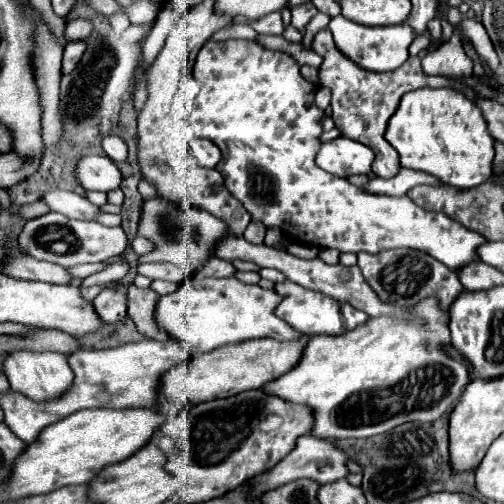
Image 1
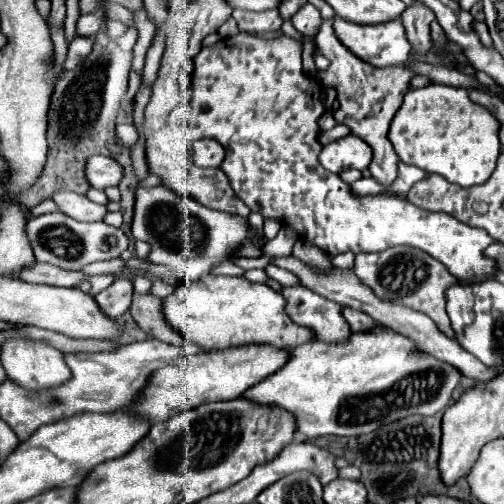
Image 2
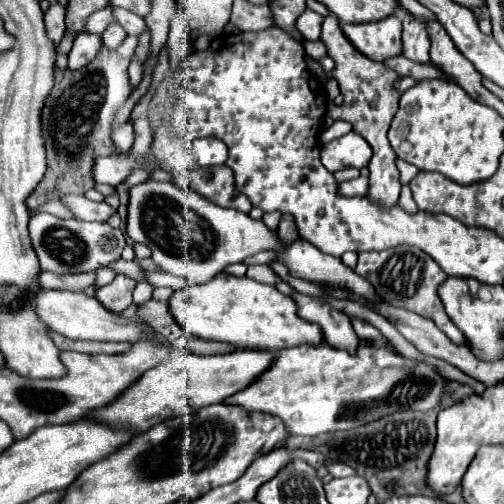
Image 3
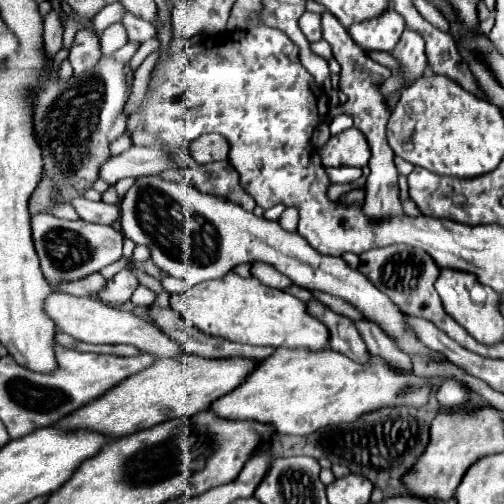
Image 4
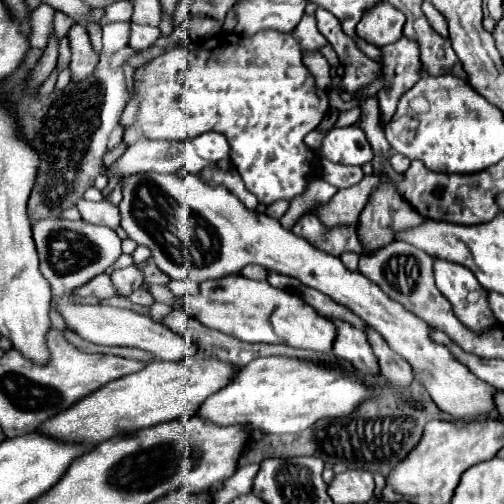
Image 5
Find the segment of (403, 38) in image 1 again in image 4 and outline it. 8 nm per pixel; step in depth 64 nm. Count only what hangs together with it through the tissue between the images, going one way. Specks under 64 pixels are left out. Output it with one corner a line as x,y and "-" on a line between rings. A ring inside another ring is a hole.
388,8
388,12
380,14
376,20
364,20
354,28
348,28
348,34
364,52
392,52
404,32
404,26
404,18
396,14
394,8

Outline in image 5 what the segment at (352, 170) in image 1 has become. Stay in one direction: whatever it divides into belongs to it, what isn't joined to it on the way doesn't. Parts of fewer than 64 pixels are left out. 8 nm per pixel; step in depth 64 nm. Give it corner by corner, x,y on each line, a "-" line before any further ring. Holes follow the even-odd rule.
354,124
348,128
334,128
322,144
322,156
336,164
364,166
374,158
374,152
364,132

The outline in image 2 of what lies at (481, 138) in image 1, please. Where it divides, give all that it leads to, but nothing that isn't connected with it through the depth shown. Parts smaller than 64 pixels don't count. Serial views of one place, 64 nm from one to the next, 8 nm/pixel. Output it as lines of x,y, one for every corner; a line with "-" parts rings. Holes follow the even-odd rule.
428,84
424,88
410,90
396,116
392,118
388,140
404,164
422,168
428,174
440,174
458,186
484,184
502,152
498,140
498,120
480,104
468,98
468,90

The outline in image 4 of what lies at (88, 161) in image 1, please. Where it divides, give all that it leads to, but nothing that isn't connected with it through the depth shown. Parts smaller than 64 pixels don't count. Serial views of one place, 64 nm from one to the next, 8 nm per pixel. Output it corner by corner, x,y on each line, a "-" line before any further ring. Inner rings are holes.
158,144
132,146
124,154
108,158
100,166
100,178
108,184
116,184
118,180
128,176
160,174
166,168
172,168
172,162
166,158
166,152

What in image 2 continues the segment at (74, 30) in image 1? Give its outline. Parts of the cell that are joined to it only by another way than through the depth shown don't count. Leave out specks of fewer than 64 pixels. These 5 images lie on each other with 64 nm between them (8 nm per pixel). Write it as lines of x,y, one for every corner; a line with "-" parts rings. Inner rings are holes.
82,14
76,22
76,36
94,36
100,30
100,18
96,14

